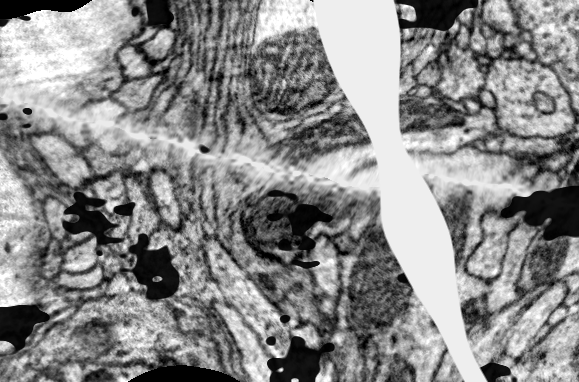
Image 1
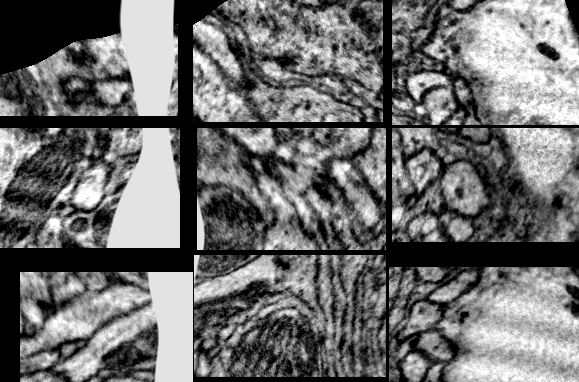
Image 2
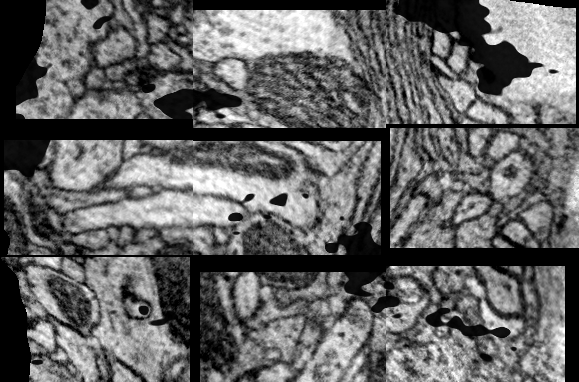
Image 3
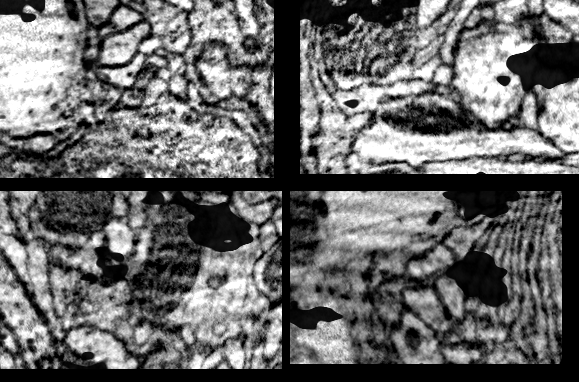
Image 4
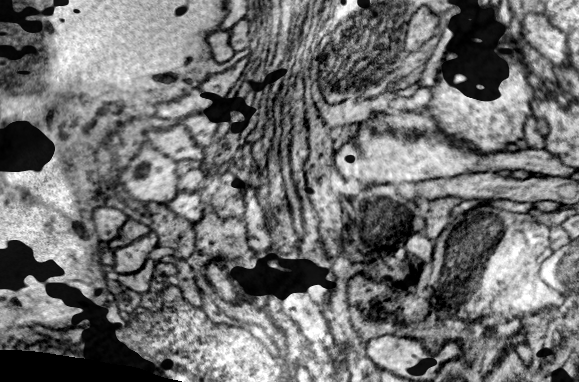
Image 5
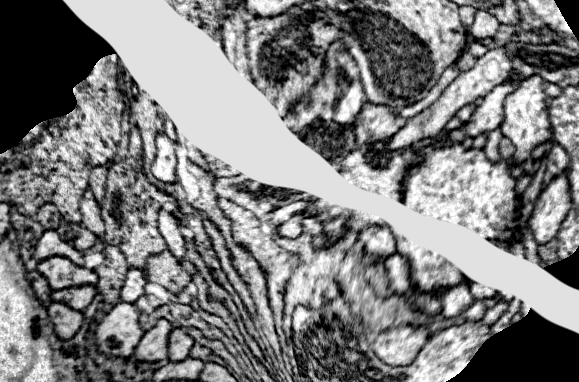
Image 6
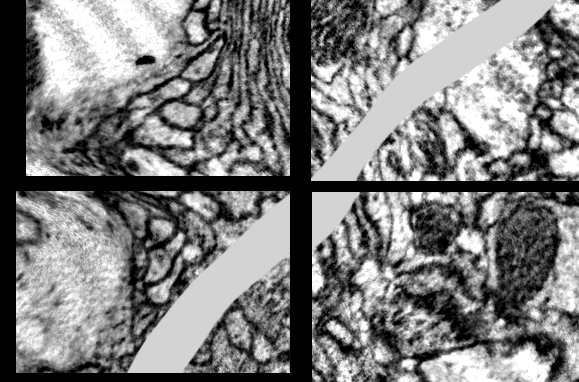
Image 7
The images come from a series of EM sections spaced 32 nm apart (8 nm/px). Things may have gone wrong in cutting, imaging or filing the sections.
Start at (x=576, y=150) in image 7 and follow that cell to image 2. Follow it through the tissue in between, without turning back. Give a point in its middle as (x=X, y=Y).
(x=81, y=319)

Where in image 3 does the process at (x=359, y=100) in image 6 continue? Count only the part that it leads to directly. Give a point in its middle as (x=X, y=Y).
(x=246, y=288)

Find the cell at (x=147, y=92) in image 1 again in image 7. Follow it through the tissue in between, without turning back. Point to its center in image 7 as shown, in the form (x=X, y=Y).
(x=201, y=67)

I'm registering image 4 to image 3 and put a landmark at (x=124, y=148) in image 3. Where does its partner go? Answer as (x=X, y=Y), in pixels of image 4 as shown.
(x=532, y=115)

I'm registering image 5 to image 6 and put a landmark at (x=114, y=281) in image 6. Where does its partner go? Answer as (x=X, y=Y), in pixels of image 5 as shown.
(x=174, y=224)

